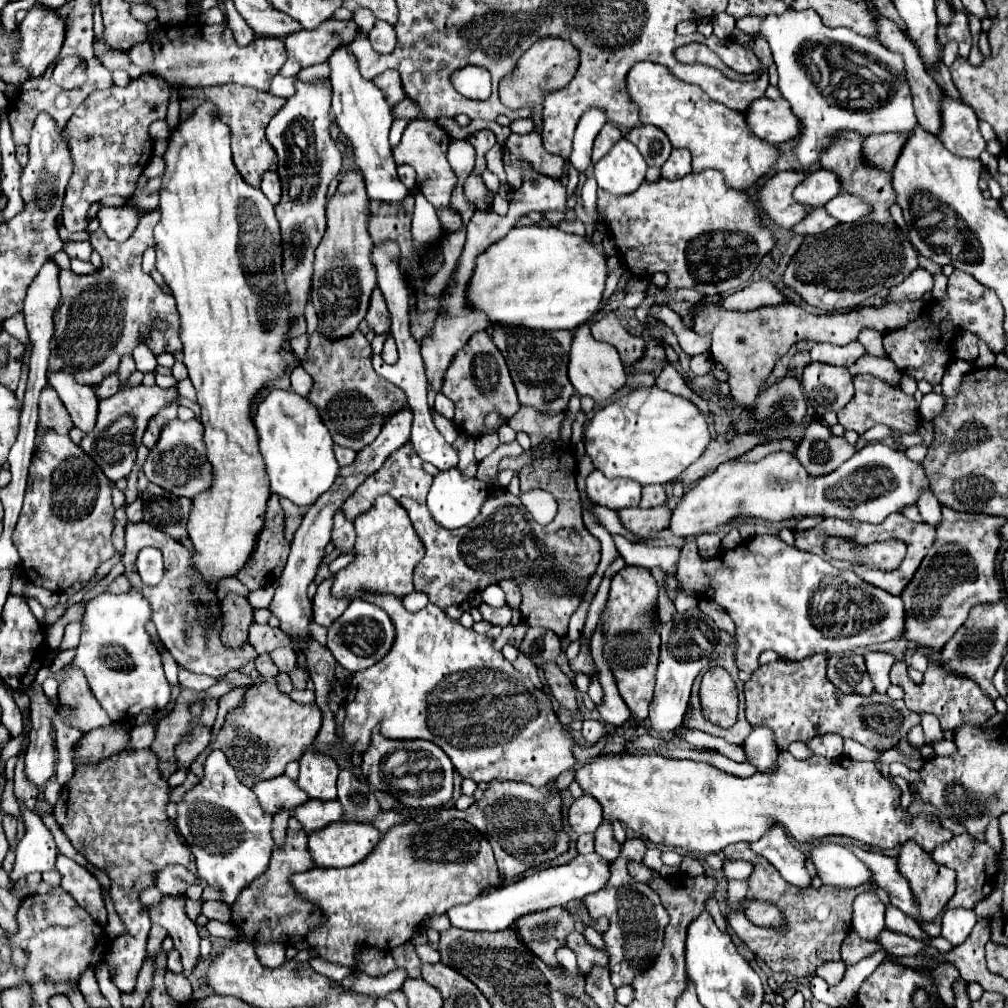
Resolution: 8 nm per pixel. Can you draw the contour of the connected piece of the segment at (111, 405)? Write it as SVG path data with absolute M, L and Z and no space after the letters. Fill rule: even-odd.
M136 386L130 390L120 390L118 394L100 400L98 406L98 420L92 432L86 432L80 440L80 448L102 468L102 472L112 480L120 480L120 478L128 478L128 474L132 472L134 464L136 464L136 450L140 446L142 434L146 430L148 420L158 414L160 408L164 408L166 404L176 402L178 390L176 388L160 388L160 386Z

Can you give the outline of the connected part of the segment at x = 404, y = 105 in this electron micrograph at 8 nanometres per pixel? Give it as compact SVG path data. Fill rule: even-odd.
M408 98L402 100L400 104L396 104L394 110L398 112L398 118L418 118L418 116L422 116L418 106L412 100L408 100Z

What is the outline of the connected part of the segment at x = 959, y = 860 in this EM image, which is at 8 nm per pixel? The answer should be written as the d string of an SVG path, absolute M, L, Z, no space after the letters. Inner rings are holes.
M960 834L960 836L954 836L952 840L936 848L931 856L936 863L946 865L956 873L958 869L958 890L950 898L950 902L946 904L946 908L942 910L942 914L946 910L958 908L958 906L962 906L962 908L974 908L980 900L988 898L990 892L994 890L998 866L996 866L994 850L986 842L978 842L978 840L970 838L968 834Z

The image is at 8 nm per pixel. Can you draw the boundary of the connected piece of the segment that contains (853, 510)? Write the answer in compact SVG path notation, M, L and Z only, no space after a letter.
M872 442L864 446L858 454L848 458L840 468L830 472L828 476L814 478L806 472L806 468L798 462L796 456L788 452L774 452L764 456L758 462L742 462L732 460L718 466L716 472L702 478L694 488L690 488L678 508L672 514L670 532L682 538L700 536L714 532L718 526L728 524L734 518L760 518L768 522L782 522L782 520L800 520L800 518L840 518L840 520L854 520L854 522L868 522L880 524L890 514L902 514L906 506L914 506L920 498L922 490L930 490L930 480L924 472L920 462L912 462L904 452L894 450L886 444Z

